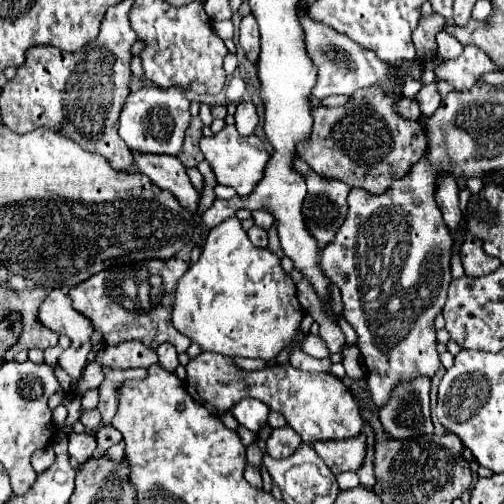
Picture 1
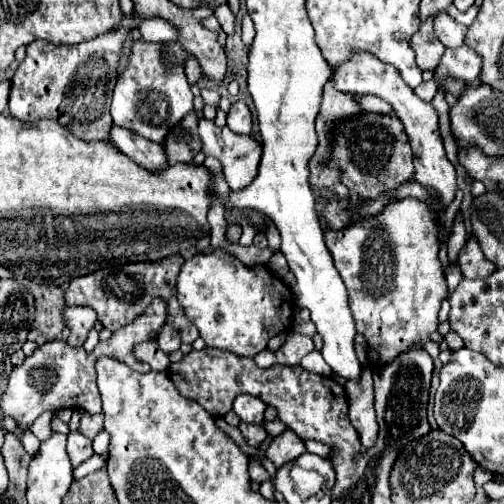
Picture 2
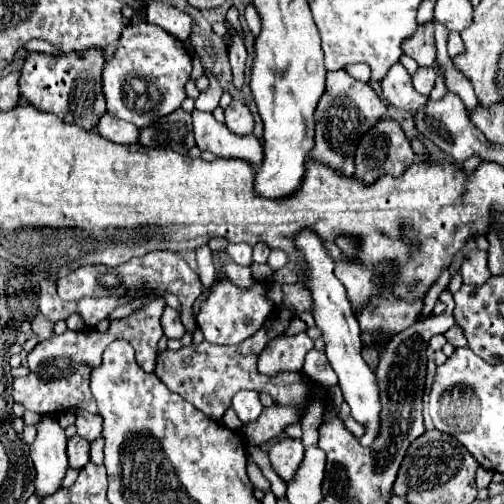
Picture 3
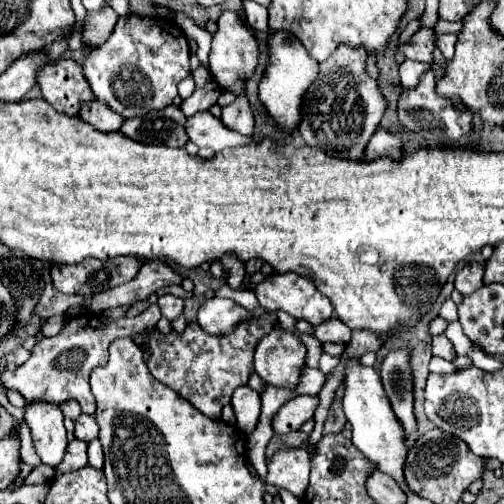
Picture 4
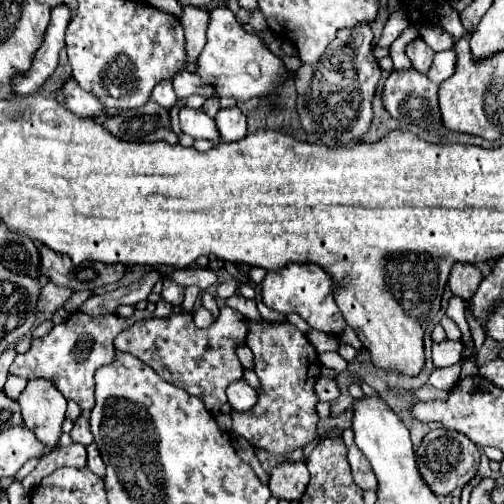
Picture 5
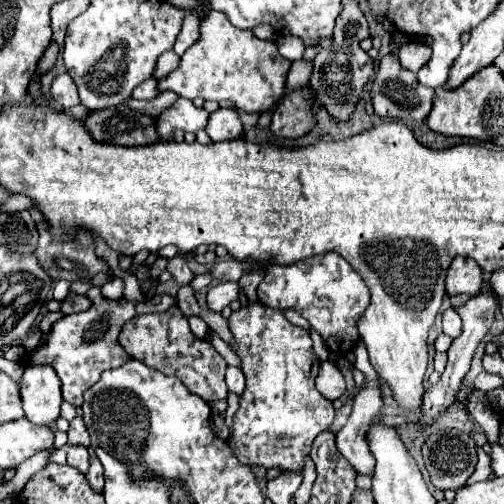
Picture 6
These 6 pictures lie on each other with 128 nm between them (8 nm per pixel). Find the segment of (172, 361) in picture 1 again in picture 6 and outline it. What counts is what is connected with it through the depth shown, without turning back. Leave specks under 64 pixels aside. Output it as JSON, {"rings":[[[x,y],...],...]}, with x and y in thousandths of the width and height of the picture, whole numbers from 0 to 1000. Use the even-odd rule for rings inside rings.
{"rings":[[[349,504],[349,508],[333,520],[333,536],[341,540],[345,556],[349,556],[357,567],[377,563],[381,552],[385,552],[385,544],[381,544],[381,536],[377,536],[377,528],[373,528],[373,504],[365,504],[365,508]]]}

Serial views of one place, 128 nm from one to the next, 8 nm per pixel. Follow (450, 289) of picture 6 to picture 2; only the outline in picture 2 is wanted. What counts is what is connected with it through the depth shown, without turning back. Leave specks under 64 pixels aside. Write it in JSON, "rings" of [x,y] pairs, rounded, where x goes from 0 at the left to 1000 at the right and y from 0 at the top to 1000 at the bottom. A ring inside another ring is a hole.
{"rings":[[[933,472],[925,480],[925,488],[909,504],[909,516],[921,552],[968,552],[984,536],[984,528],[956,504],[956,492],[944,472]]]}

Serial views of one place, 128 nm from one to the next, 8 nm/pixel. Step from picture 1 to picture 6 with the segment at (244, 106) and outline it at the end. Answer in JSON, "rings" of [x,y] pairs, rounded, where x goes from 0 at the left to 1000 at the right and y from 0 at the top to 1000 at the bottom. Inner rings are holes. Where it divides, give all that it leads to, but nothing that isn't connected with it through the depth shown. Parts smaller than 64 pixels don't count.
{"rings":[[[433,214],[429,222],[421,222],[409,266],[421,274],[421,282],[472,278],[480,270],[480,242],[472,234],[472,222],[452,214]]]}

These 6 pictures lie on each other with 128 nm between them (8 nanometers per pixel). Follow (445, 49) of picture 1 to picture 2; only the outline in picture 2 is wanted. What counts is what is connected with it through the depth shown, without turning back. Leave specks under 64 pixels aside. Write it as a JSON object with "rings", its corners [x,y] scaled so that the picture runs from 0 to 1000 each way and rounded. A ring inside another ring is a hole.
{"rings":[[[869,24],[861,32],[861,60],[885,95],[909,95],[921,87],[925,52],[897,40],[897,32],[889,32],[889,24]]]}

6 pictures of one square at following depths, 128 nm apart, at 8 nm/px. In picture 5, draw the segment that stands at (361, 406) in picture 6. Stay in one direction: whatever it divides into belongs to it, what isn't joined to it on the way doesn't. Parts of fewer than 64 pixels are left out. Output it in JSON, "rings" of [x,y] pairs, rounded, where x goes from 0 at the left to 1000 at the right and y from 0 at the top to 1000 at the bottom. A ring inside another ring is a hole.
{"rings":[[[683,853],[679,857],[679,873],[690,889],[690,921],[698,929],[698,944],[702,956],[718,968],[718,972],[746,972],[746,944],[726,913],[726,905],[706,889],[702,881],[702,857],[698,853]]]}

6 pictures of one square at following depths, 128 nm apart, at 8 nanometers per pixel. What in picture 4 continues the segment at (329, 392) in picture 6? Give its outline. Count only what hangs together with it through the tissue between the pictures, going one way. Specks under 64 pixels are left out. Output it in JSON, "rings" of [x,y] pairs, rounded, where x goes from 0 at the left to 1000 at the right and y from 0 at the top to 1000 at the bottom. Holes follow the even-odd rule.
{"rings":[[[587,786],[571,794],[540,829],[540,849],[548,861],[571,861],[579,853],[591,853],[607,833],[623,825],[623,813],[631,810],[631,786]]]}

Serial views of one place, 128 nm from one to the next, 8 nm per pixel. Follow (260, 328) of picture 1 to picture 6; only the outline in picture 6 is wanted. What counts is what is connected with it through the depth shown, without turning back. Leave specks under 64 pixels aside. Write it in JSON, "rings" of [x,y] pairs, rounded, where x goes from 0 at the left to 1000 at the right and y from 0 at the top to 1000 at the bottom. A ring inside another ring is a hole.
{"rings":[[[393,627],[373,631],[373,639],[377,639],[377,651],[381,651],[381,663],[385,663],[393,675],[405,675],[409,663],[413,663],[413,647],[409,647],[409,639],[405,639],[401,631],[393,631]]]}

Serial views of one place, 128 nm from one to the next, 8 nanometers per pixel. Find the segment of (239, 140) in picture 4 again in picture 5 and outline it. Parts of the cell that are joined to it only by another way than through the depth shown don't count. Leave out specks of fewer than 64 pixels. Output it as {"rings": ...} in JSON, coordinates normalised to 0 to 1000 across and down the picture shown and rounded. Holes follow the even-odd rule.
{"rings":[[[357,214],[357,254],[365,266],[377,266],[381,274],[409,274],[421,282],[437,282],[425,238],[409,230],[401,214]]]}

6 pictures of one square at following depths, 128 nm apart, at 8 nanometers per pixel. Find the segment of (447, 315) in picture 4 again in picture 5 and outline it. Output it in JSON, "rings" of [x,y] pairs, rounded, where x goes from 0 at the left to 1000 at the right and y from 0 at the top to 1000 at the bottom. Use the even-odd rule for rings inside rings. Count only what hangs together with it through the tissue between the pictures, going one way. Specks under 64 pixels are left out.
{"rings":[[[897,587],[897,591],[889,595],[885,627],[893,627],[893,631],[913,647],[913,655],[917,655],[917,659],[933,655],[933,651],[929,651],[929,639],[925,639],[925,623],[921,623],[921,615],[925,615],[925,599],[921,599],[921,595],[913,595],[909,587]]]}

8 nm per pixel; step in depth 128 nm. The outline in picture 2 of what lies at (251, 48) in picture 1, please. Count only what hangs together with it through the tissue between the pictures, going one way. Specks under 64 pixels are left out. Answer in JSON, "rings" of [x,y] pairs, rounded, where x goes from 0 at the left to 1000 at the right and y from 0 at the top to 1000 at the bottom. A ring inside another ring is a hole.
{"rings":[[[492,28],[480,40],[480,79],[484,79],[488,91],[496,91],[500,79],[504,79],[504,44],[500,44],[500,36]]]}

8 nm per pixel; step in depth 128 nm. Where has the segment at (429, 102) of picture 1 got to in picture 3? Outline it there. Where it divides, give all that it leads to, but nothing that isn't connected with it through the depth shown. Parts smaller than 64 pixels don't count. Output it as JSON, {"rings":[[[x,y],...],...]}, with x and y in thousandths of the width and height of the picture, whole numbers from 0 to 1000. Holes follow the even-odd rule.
{"rings":[[[829,135],[817,147],[817,171],[825,175],[825,183],[849,190],[857,171],[861,171],[861,155],[865,155],[865,139],[861,135]]]}

